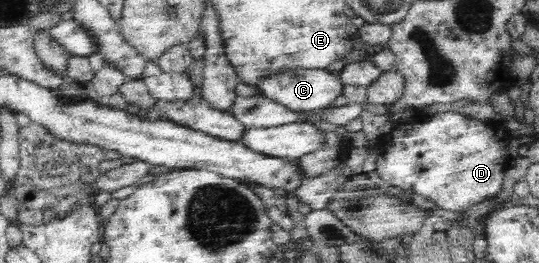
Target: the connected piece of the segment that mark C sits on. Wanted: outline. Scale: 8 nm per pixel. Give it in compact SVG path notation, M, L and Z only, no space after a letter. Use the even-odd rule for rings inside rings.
M289 70L273 74L262 79L256 87L262 96L275 101L293 111L315 111L326 109L335 101L336 97L343 95L340 75L333 75L328 70Z

